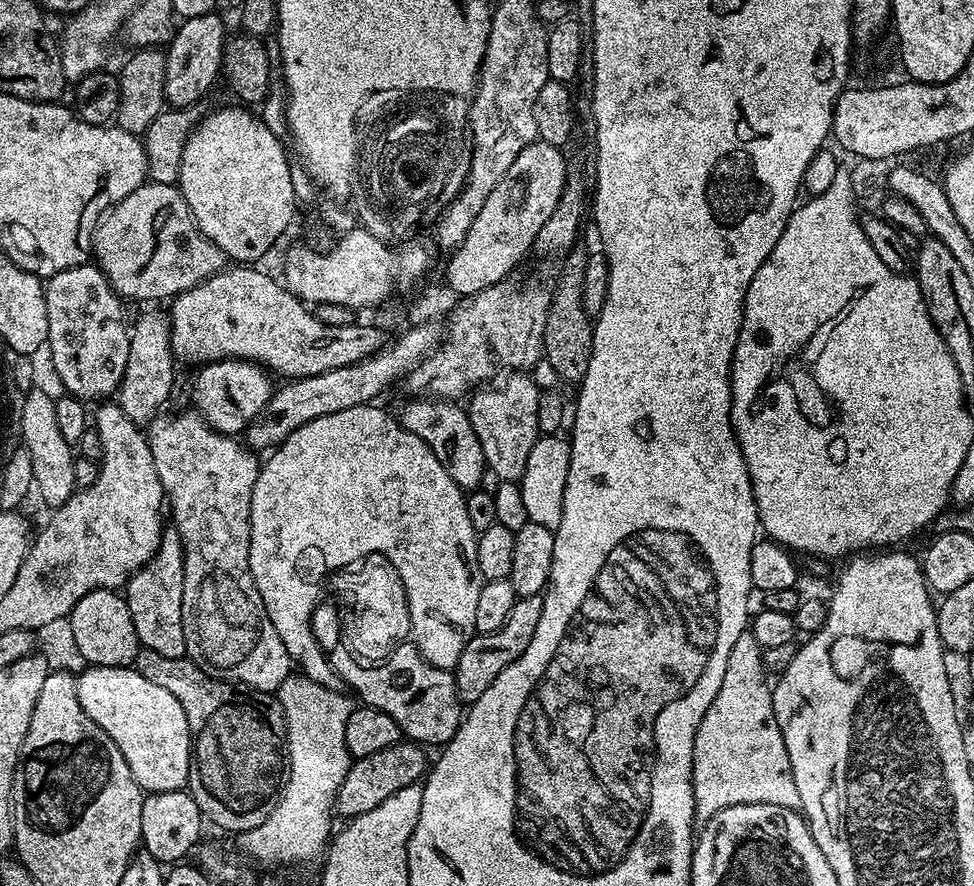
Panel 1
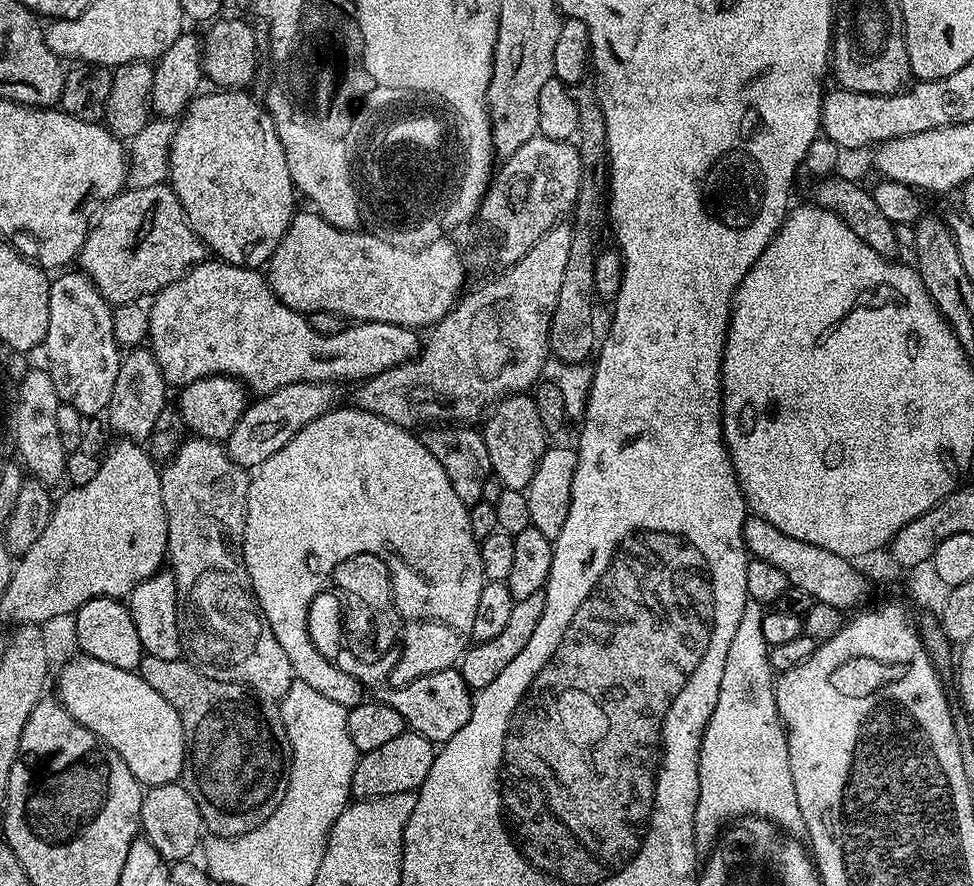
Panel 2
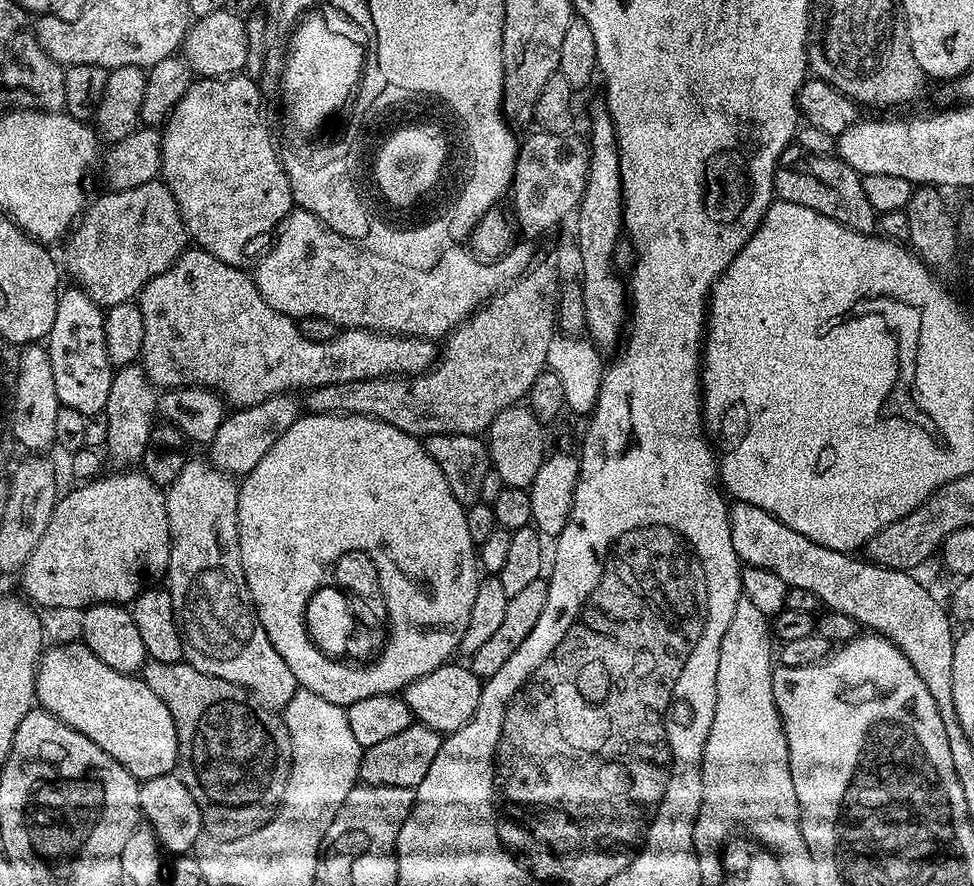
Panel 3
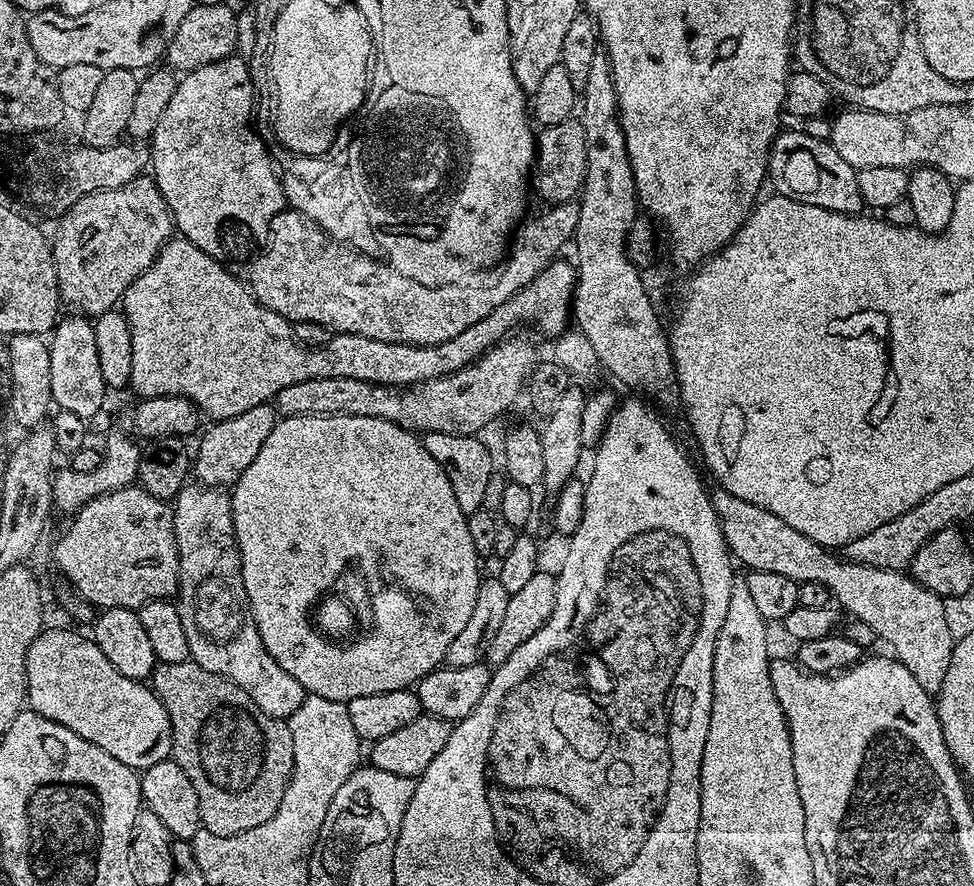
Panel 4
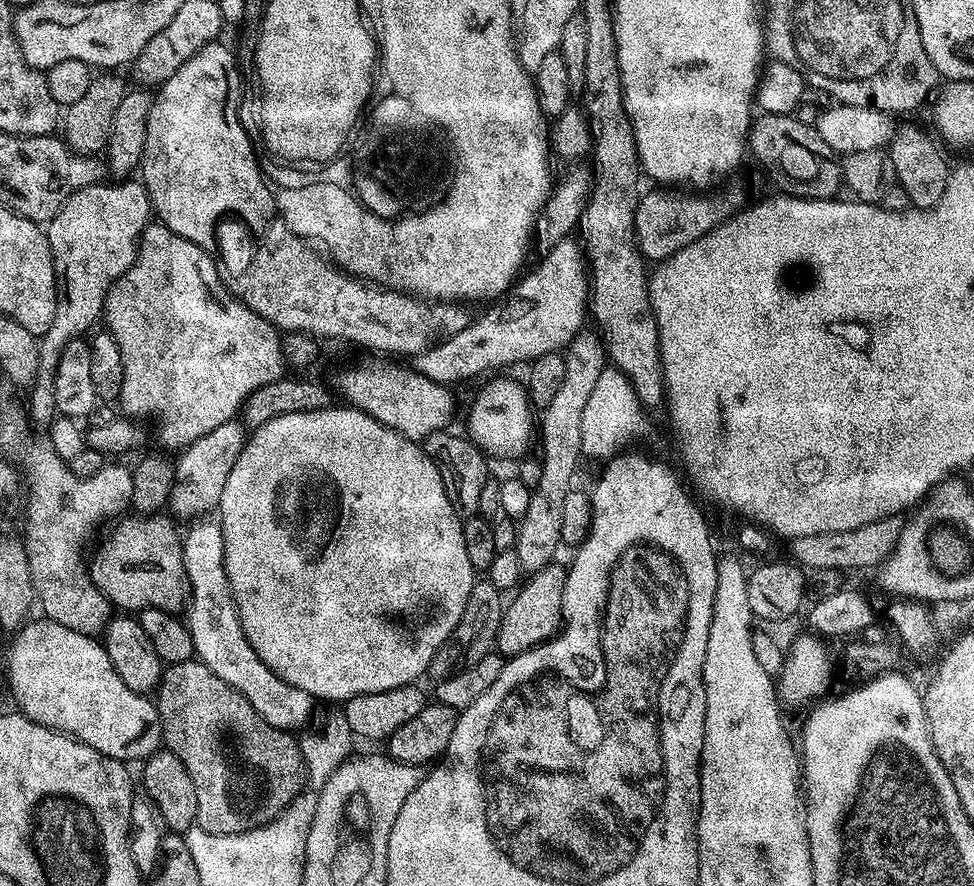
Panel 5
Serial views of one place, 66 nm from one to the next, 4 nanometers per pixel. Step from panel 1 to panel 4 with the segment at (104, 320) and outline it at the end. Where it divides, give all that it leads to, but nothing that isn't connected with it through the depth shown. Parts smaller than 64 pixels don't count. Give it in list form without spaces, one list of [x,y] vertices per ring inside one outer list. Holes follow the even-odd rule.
[[[65,315],[52,329],[48,344],[52,403],[59,411],[78,414],[78,418],[85,421],[106,404],[104,379],[98,367],[98,342],[94,342],[92,325],[93,321],[87,316]]]

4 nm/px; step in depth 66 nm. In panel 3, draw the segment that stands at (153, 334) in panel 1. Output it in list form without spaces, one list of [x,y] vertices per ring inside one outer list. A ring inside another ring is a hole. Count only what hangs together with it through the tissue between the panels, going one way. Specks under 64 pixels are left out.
[[[139,363],[127,364],[124,368],[115,369],[112,385],[110,386],[110,411],[108,417],[108,443],[106,452],[109,457],[113,456],[120,466],[136,466],[141,463],[144,451],[147,448],[148,439],[154,427],[152,412],[158,408],[158,392],[153,385],[148,383],[148,376],[144,373],[143,367]]]

